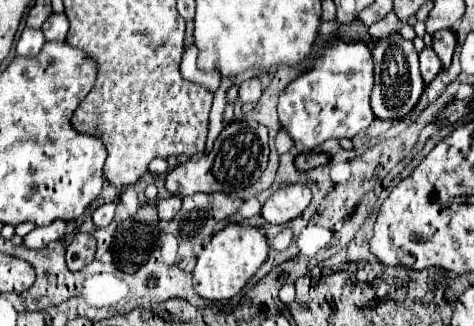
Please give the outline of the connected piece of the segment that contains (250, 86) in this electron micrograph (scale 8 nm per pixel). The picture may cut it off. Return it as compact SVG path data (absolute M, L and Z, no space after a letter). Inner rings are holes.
M245 80L241 86L239 86L239 102L241 104L257 104L259 98L261 98L261 80Z

